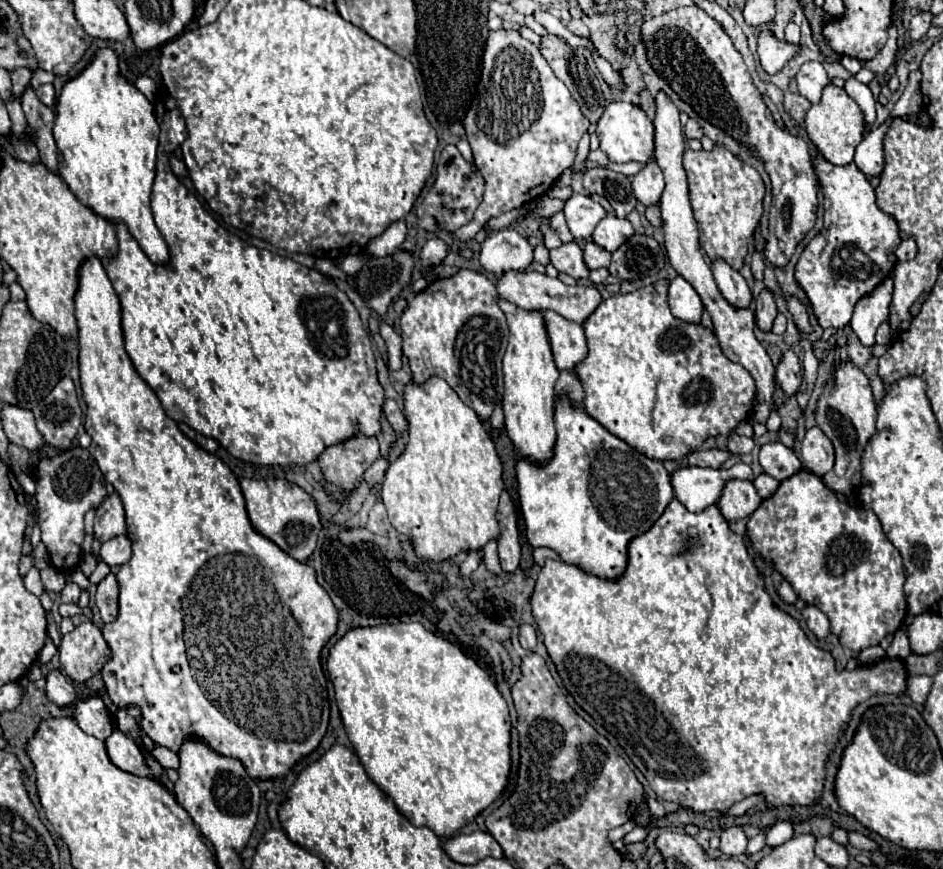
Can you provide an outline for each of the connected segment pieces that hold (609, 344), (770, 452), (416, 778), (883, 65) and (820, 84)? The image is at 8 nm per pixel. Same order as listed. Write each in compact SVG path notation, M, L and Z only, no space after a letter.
M657 280L657 282L649 284L649 286L637 288L631 294L613 294L611 298L603 300L599 304L599 308L583 324L587 344L589 344L589 356L575 368L575 372L579 374L579 378L583 382L583 388L585 388L585 400L583 400L585 412L591 418L595 418L603 428L607 428L611 434L625 440L629 446L633 446L635 450L639 450L647 458L661 460L661 462L663 460L681 460L681 458L685 458L689 452L699 448L711 436L729 436L737 428L737 424L741 420L751 416L751 410L753 410L753 404L755 404L755 382L751 380L747 370L743 370L743 366L731 362L721 352L719 340L717 340L713 330L705 328L703 324L683 322L683 320L679 320L679 318L675 318L671 314L671 308L669 308L669 302L667 302L667 288L669 288L669 280Z
M771 442L761 446L759 464L765 474L773 476L779 482L799 472L799 458L793 454L791 448L783 446L781 442Z
M399 622L399 624L379 624L367 628L353 628L341 640L337 640L327 654L327 672L335 688L335 700L339 706L339 714L349 736L349 742L359 756L367 776L375 782L397 806L397 810L413 824L413 826L427 826L439 838L449 838L469 820L473 820L483 808L487 808L495 798L501 796L503 788L507 786L507 774L511 768L509 756L509 742L511 742L511 724L509 724L509 708L503 696L499 694L494 679L487 670L481 668L473 658L465 656L459 646L451 644L443 636L437 636L423 628L419 622Z
M891 26L889 42L874 59L865 62L864 66L875 74L875 78L887 78L887 70L895 58L895 52L897 52L897 30L895 26Z
M807 62L801 66L801 70L795 76L801 96L805 96L809 102L819 102L823 88L829 84L829 76L821 62Z

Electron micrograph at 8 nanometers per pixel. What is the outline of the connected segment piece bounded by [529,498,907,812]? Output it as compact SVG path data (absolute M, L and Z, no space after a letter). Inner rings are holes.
M677 498L669 502L659 520L643 534L635 536L627 546L627 568L617 580L603 580L593 574L587 574L579 566L561 562L561 560L545 560L541 568L535 590L529 598L533 618L537 628L543 634L543 644L547 648L549 658L553 660L557 674L561 676L565 688L575 698L575 702L599 724L605 726L609 734L613 734L631 762L639 768L639 772L647 778L649 786L663 800L681 804L683 808L691 808L695 812L725 812L735 802L763 792L765 802L769 806L811 806L819 800L825 780L825 762L837 742L839 734L849 722L851 710L855 704L873 694L901 694L907 690L907 672L903 660L883 658L881 662L869 666L857 666L853 672L841 670L837 672L835 660L829 652L817 648L809 642L805 632L799 628L799 622L791 618L787 612L779 610L769 594L763 588L763 578L759 576L753 560L747 554L747 546L741 536L737 536L721 516L717 506L709 506L701 514L689 512Z

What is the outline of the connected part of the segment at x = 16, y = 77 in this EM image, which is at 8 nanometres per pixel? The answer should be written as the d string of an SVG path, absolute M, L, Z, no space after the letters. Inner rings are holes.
M19 68L15 72L11 72L11 80L13 80L13 90L15 90L15 96L19 96L19 92L23 90L25 82L31 78L31 72L27 68Z

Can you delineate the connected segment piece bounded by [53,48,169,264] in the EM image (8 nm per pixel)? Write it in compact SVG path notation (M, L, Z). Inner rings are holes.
M99 48L89 66L63 84L55 106L53 138L59 148L59 174L75 196L113 224L127 224L141 250L155 264L165 264L169 250L151 218L149 204L159 124L151 102L121 76L113 48Z

